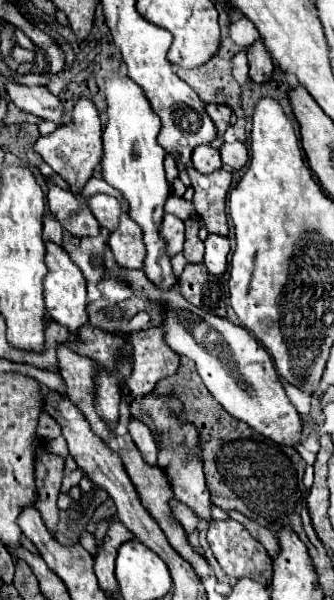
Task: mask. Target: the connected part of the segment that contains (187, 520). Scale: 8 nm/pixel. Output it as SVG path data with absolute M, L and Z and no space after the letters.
M171 499L171 501L169 501L169 507L171 507L171 517L185 529L187 535L197 529L197 521L199 521L199 519L195 517L195 513L191 513L191 509L187 509L187 505Z

